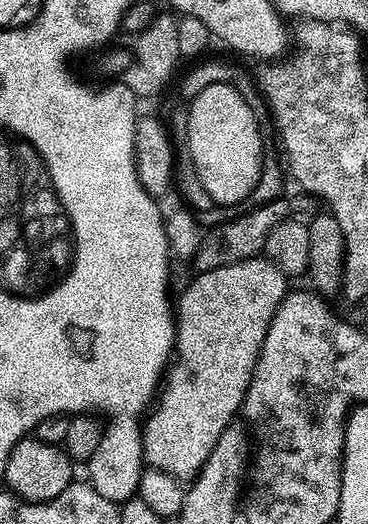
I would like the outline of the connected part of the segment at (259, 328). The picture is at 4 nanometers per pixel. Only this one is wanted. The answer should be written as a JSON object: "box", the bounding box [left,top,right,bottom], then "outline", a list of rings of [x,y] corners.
{"box":[141,255,287,483],"outline":[[[258,255],[247,259],[246,261],[236,261],[227,267],[215,267],[206,273],[197,273],[194,281],[186,287],[181,293],[181,298],[175,301],[175,356],[172,358],[171,364],[168,366],[167,372],[163,378],[163,388],[160,390],[159,396],[156,398],[155,404],[148,410],[147,416],[143,421],[141,430],[141,456],[144,464],[150,469],[158,469],[159,471],[167,471],[167,475],[171,475],[176,481],[182,483],[192,482],[201,471],[201,468],[207,459],[211,456],[220,435],[227,430],[229,424],[235,421],[235,418],[242,412],[245,404],[245,396],[249,390],[249,384],[253,378],[253,372],[257,366],[257,360],[261,354],[263,347],[263,339],[267,339],[267,329],[273,319],[277,308],[281,306],[287,292],[287,278],[283,271],[279,271],[279,267],[275,267],[275,263],[271,263],[269,258],[264,255]]]}

